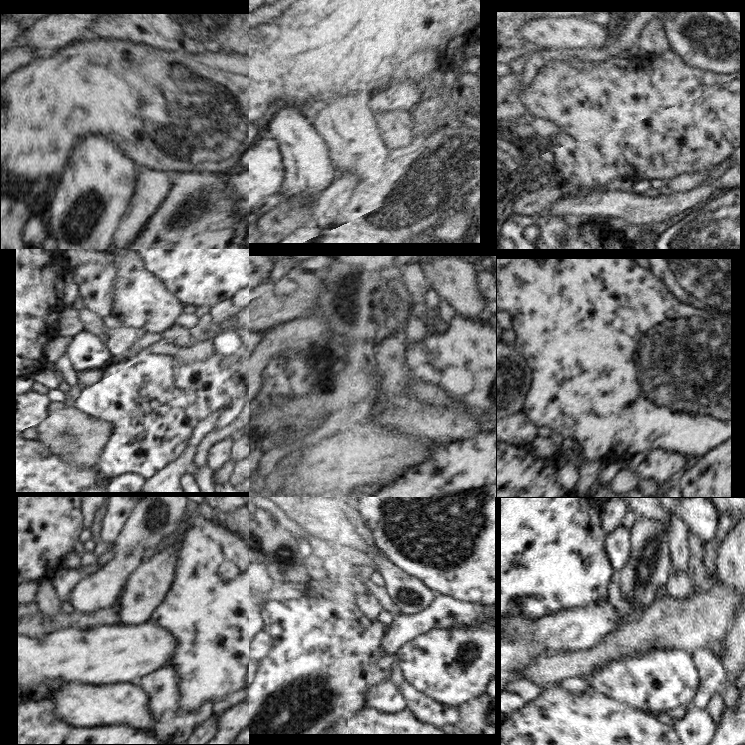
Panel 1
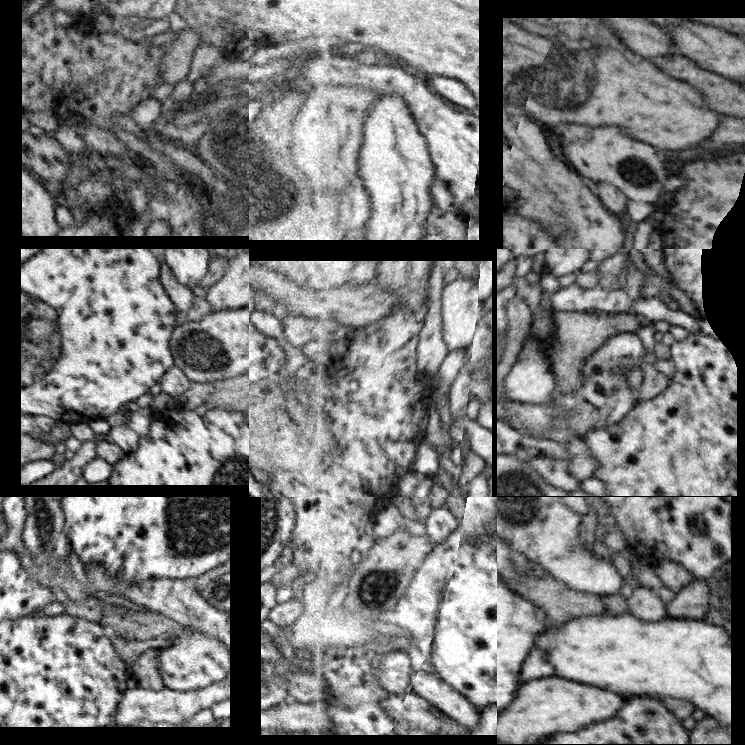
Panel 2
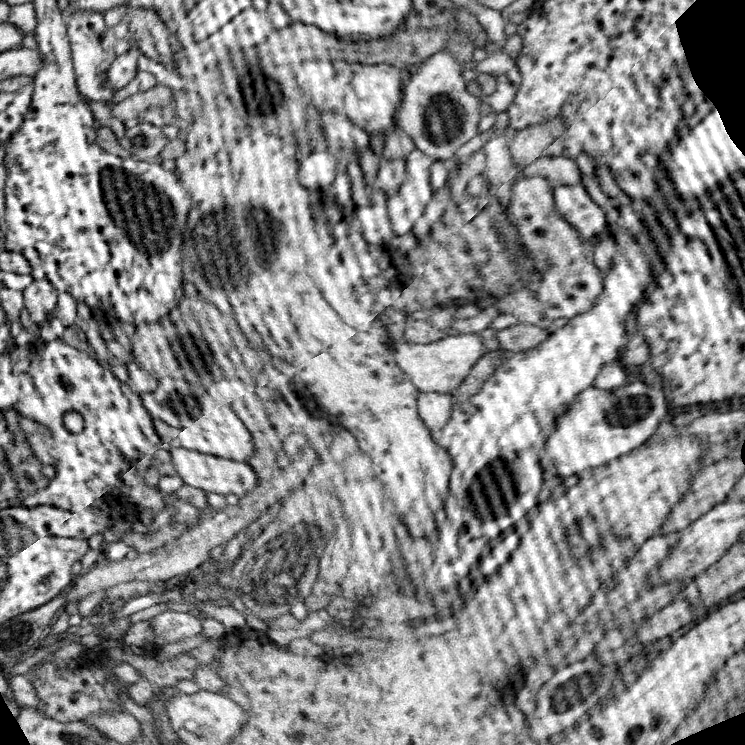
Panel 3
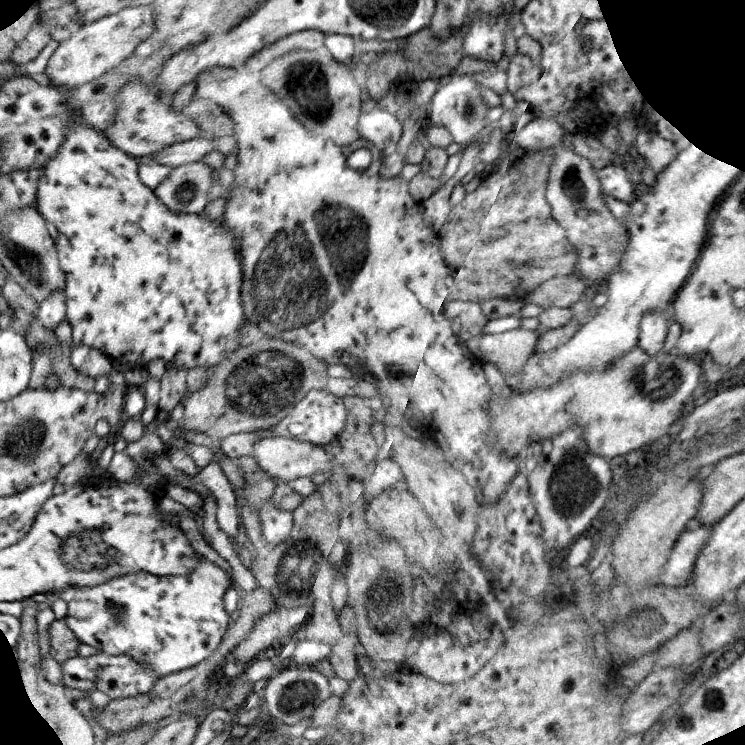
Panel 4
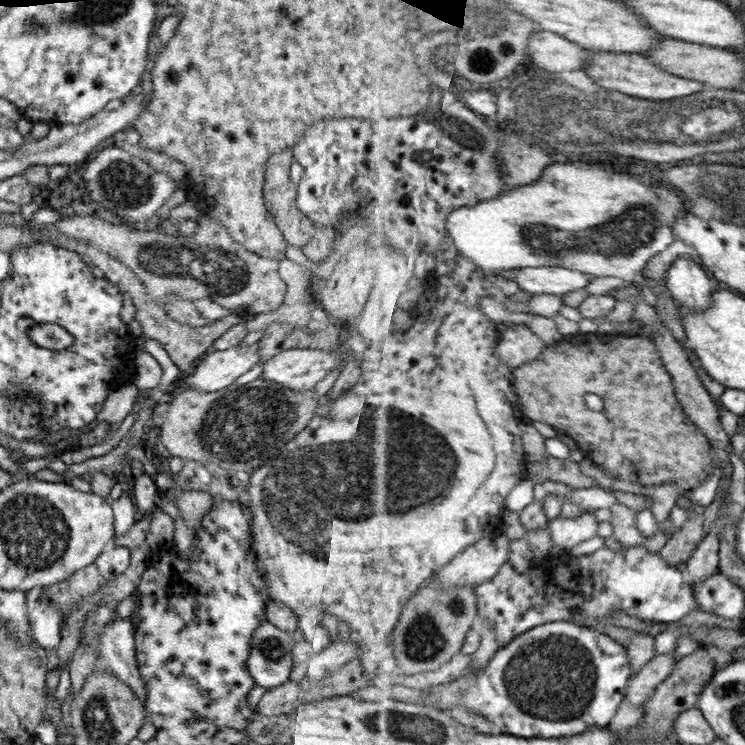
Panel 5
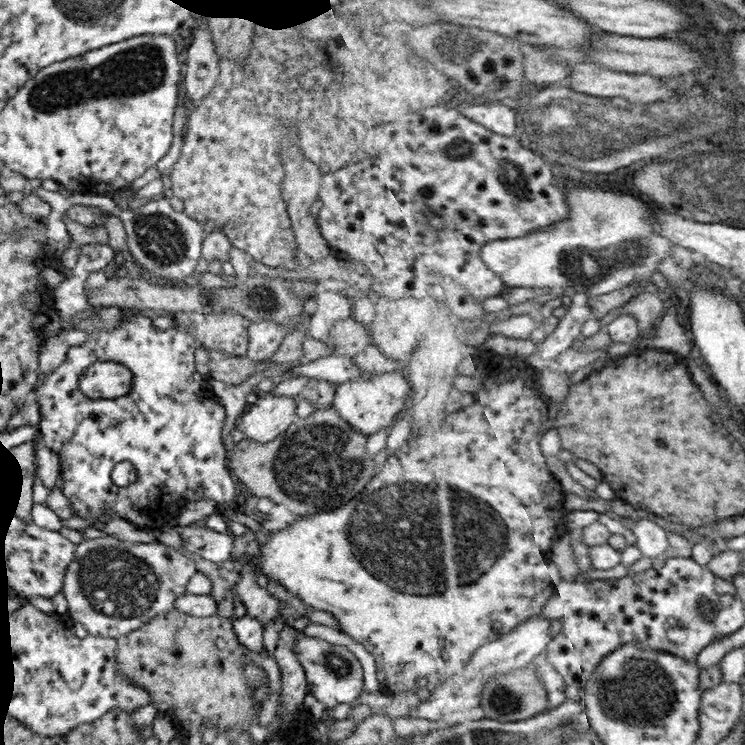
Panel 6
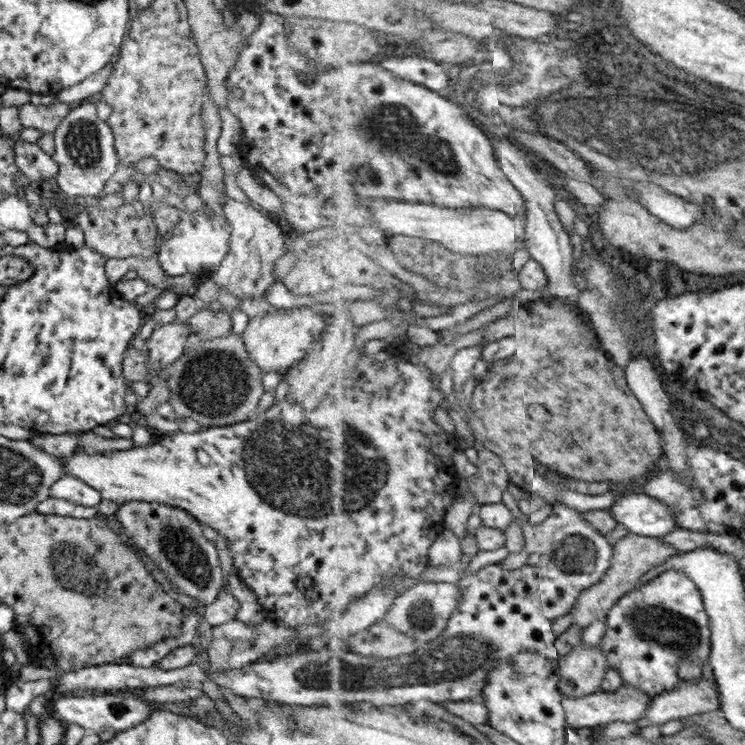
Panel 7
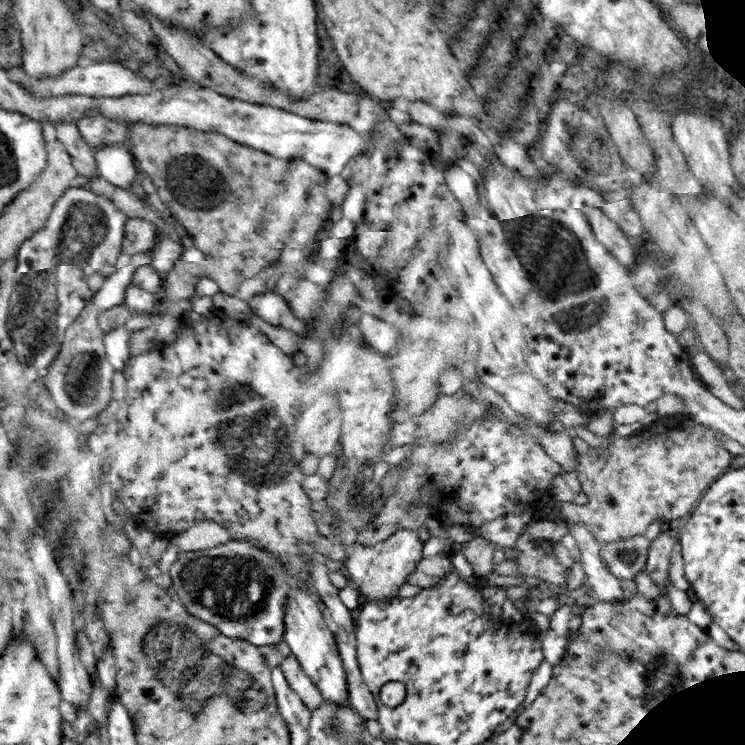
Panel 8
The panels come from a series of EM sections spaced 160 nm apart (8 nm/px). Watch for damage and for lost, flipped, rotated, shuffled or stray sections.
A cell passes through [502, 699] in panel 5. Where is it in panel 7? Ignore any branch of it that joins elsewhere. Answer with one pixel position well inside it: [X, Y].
[524, 699]

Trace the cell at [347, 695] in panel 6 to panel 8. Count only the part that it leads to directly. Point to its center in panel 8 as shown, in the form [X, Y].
[238, 588]

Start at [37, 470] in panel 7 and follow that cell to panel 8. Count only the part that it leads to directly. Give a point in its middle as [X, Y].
[333, 732]

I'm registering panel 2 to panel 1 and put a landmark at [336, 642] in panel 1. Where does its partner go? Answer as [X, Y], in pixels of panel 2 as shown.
[329, 665]

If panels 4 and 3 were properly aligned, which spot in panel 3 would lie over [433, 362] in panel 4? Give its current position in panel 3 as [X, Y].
[363, 365]

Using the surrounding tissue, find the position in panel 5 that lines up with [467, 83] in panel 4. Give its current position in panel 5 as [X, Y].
[610, 547]

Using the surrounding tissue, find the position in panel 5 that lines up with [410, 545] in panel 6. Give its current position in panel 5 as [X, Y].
[327, 511]

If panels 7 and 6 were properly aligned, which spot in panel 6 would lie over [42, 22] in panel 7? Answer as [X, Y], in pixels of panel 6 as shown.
[106, 126]

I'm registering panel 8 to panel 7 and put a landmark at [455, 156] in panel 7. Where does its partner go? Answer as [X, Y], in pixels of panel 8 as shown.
[538, 200]

